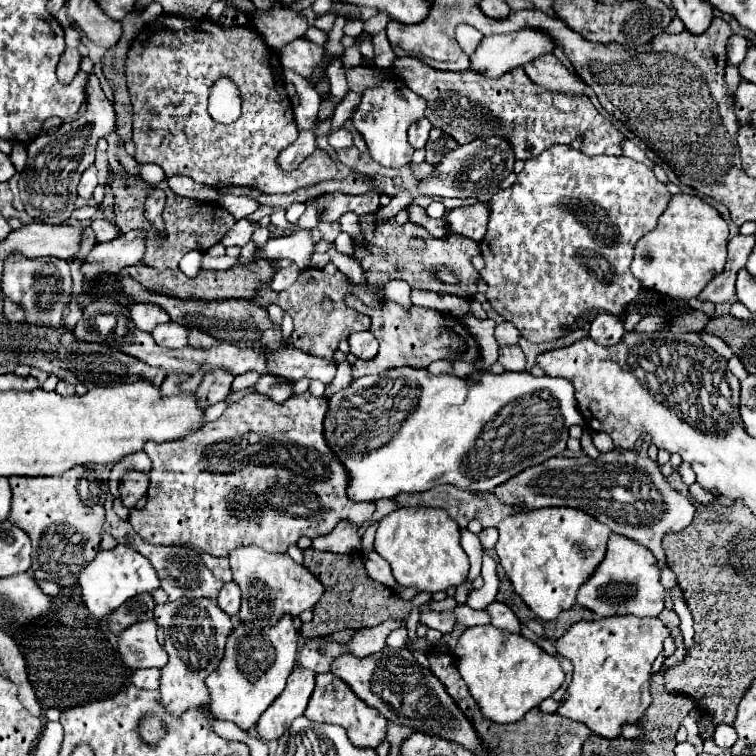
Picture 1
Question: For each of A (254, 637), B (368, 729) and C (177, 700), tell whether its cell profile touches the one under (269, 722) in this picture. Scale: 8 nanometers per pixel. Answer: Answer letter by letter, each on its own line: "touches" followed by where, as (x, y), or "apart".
A: touches (278, 696)
B: touches (311, 693)
C: apart

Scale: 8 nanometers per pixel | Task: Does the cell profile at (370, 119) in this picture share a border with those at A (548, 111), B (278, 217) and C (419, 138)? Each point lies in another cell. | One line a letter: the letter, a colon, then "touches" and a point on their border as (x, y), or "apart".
A: touches (413, 92)
B: apart
C: touches (407, 133)

